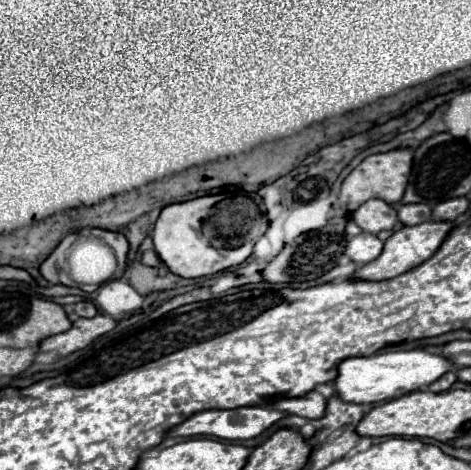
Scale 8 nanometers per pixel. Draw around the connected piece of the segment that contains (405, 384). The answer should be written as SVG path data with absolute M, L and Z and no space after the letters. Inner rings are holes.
M397 350L397 352L379 352L371 356L355 356L347 358L339 364L337 378L333 380L335 394L343 402L353 404L373 404L373 402L385 402L399 398L403 394L421 390L421 386L429 386L445 372L453 370L453 364L449 360L443 360L443 356L425 352L425 350Z

